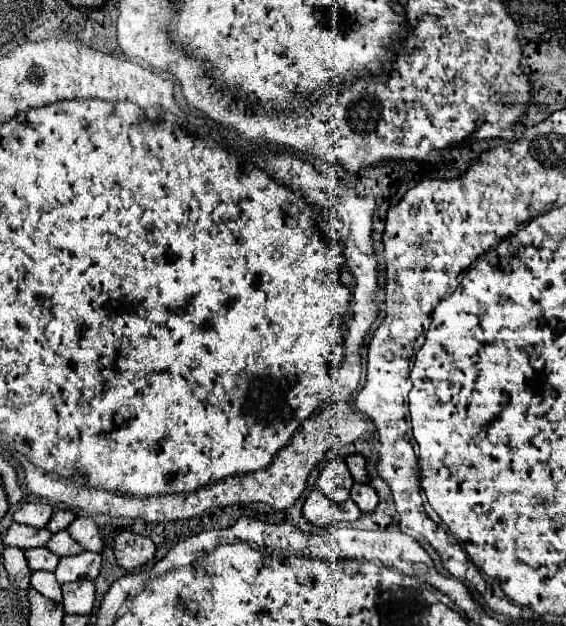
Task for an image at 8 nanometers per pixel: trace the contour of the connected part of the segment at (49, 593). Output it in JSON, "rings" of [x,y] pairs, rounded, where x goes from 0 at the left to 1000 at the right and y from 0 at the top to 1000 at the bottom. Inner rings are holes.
{"rings":[[[64,912],[64,915],[57,915],[57,928],[53,931],[78,954],[85,954],[85,957],[92,957],[99,963],[110,960],[110,941],[106,941],[99,922],[88,912]]]}

